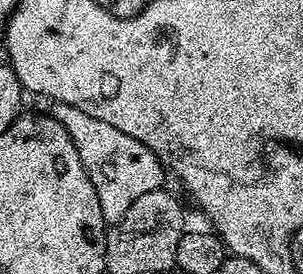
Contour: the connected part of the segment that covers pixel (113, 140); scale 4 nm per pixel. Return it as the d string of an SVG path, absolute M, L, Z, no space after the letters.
M54 102L51 114L67 129L75 149L79 153L79 161L83 161L83 169L87 169L87 177L91 177L91 185L95 185L95 193L99 197L99 209L103 213L106 224L118 223L143 197L143 193L162 190L167 172L147 145L135 141L135 137L127 137L123 129L115 129L115 125L107 125L107 121L99 121L99 117L91 117L83 113L83 109L75 109L66 103Z

